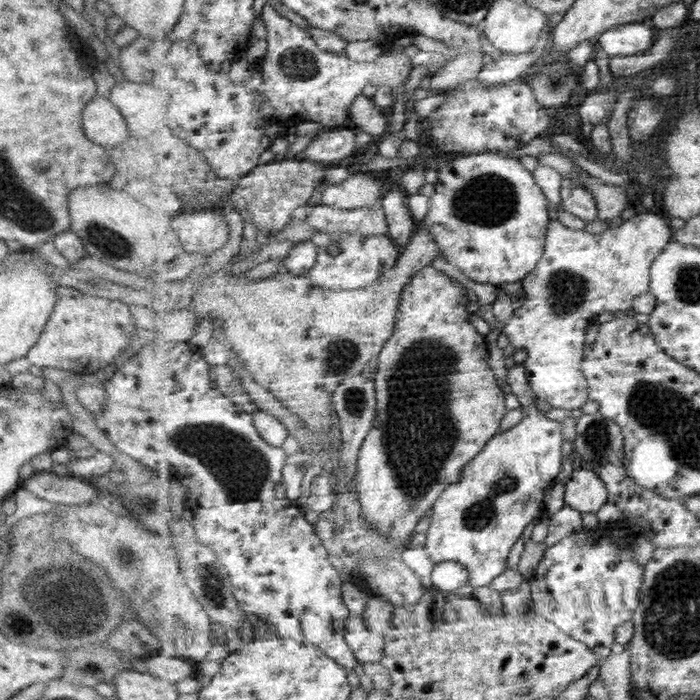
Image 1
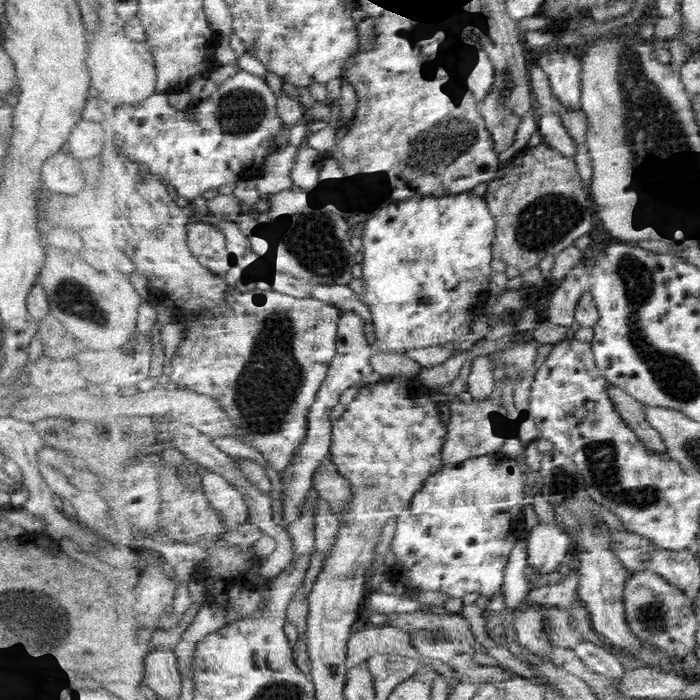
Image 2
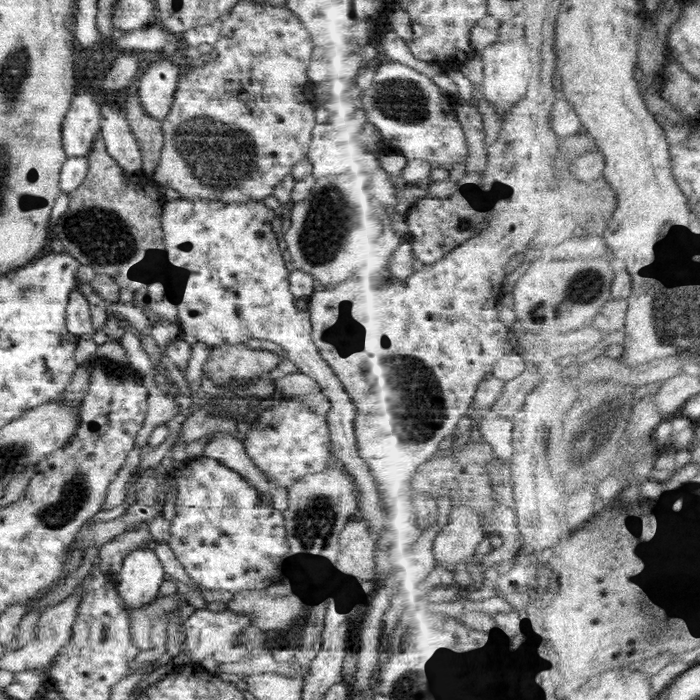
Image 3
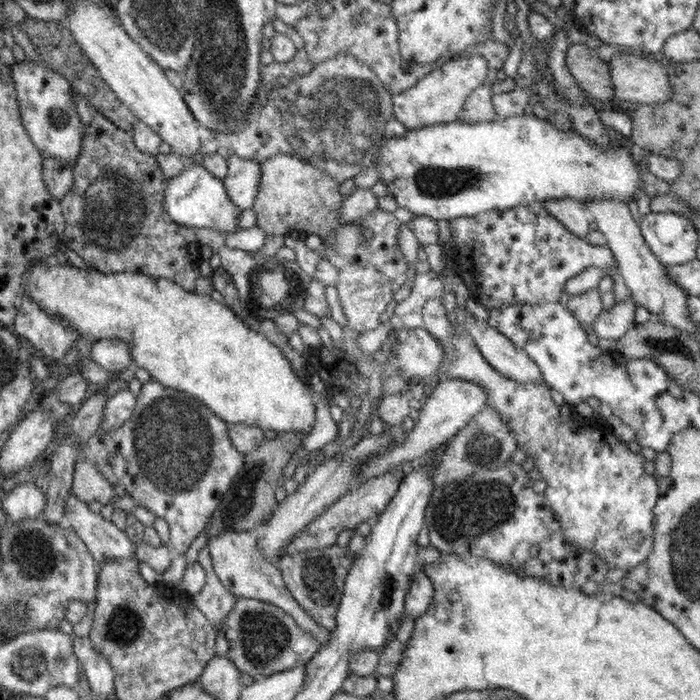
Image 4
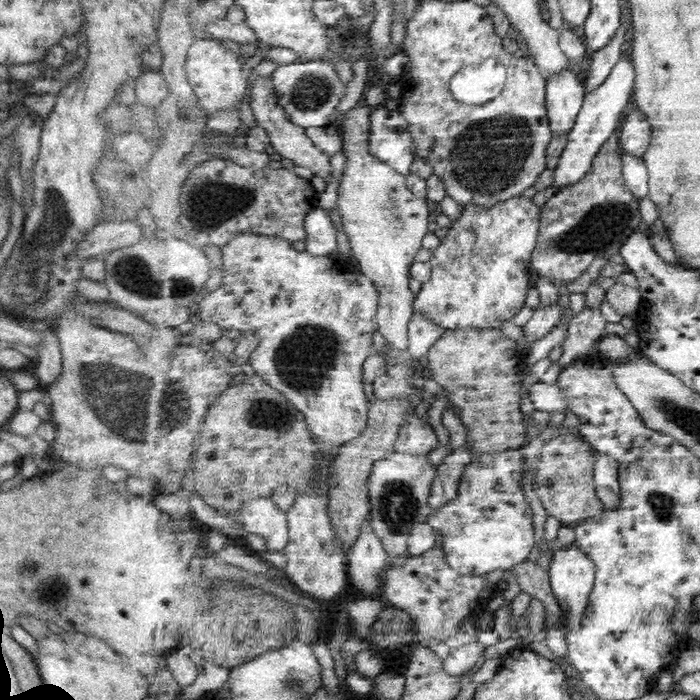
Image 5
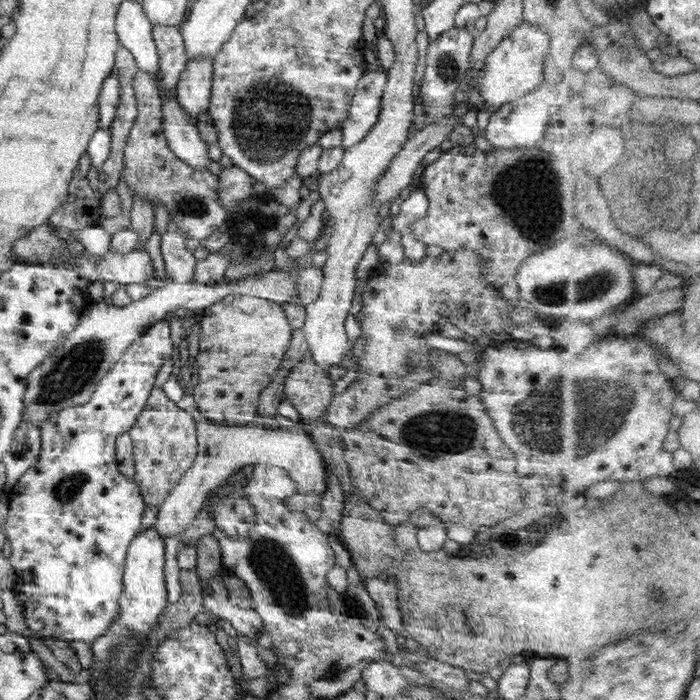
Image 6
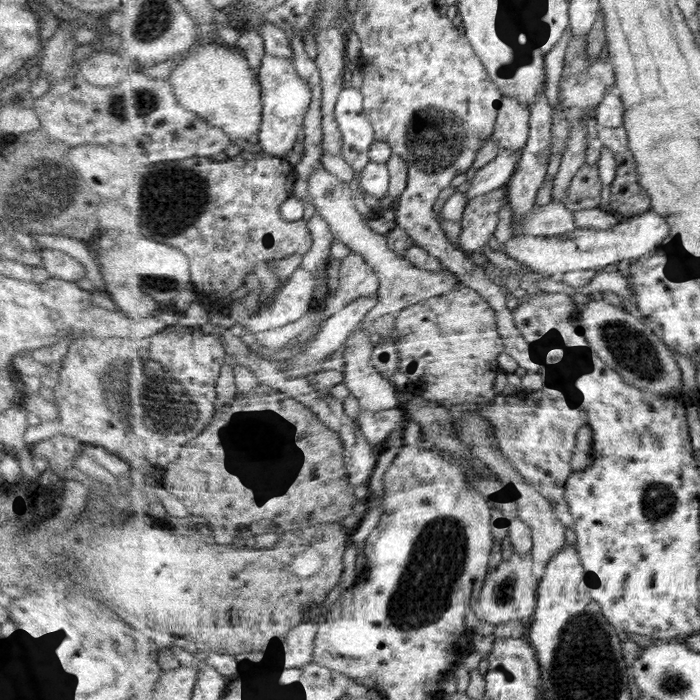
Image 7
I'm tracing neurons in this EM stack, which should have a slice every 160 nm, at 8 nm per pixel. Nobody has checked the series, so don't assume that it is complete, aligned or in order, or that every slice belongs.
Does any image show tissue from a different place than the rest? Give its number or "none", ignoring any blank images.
4

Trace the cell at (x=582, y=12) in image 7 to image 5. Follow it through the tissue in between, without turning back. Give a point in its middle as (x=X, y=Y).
(x=602, y=112)

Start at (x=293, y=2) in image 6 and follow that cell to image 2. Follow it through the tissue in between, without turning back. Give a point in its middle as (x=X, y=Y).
(x=411, y=139)

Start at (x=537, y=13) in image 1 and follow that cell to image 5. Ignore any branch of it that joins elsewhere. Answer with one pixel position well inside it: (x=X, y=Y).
(x=566, y=93)

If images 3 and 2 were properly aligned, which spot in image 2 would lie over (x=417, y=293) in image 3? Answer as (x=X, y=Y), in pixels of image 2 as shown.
(x=238, y=305)

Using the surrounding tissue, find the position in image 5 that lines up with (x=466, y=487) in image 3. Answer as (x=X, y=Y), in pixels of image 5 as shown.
(x=245, y=441)

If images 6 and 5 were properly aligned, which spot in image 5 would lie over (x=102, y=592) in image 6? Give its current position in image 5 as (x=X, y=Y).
(x=614, y=628)

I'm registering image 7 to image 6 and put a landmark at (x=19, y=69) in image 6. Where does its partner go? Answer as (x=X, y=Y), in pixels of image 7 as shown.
(x=688, y=67)

